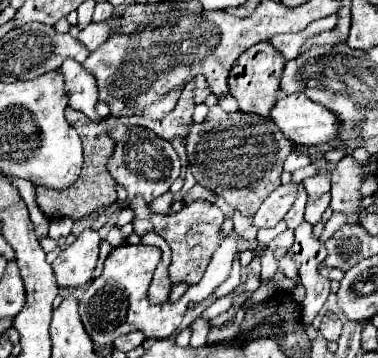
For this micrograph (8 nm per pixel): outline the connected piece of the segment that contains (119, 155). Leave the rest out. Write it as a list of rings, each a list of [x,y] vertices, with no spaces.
[[[128,126],[128,132],[120,142],[116,142],[114,154],[108,158],[108,172],[110,176],[122,184],[128,192],[126,204],[130,204],[132,196],[140,194],[144,200],[152,202],[154,198],[168,192],[170,184],[180,176],[180,160],[172,148],[170,142],[160,140],[154,132],[148,132],[148,128],[142,126]]]

